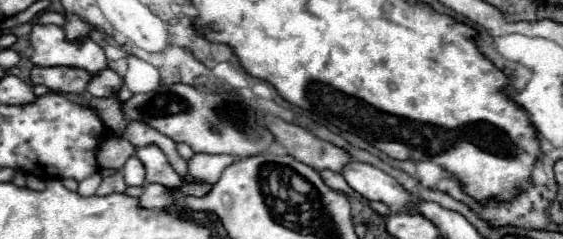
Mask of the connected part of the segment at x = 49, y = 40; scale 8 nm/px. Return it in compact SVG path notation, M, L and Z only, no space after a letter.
M35 23L29 35L31 41L31 63L39 67L79 67L87 73L97 73L107 67L103 49L89 37L69 41L65 29L57 25Z

